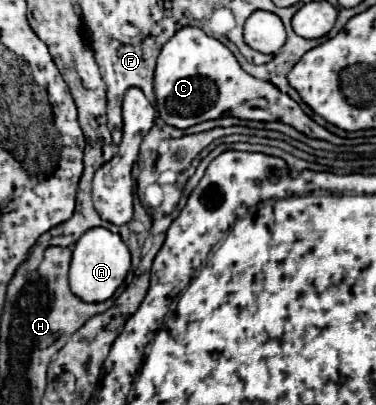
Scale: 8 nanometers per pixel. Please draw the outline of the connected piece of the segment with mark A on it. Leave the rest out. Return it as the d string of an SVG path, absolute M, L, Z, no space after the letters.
M91 228L87 230L73 248L71 268L69 268L69 286L71 292L83 302L105 302L115 294L115 290L123 284L131 266L131 254L119 234L113 234L107 228Z

